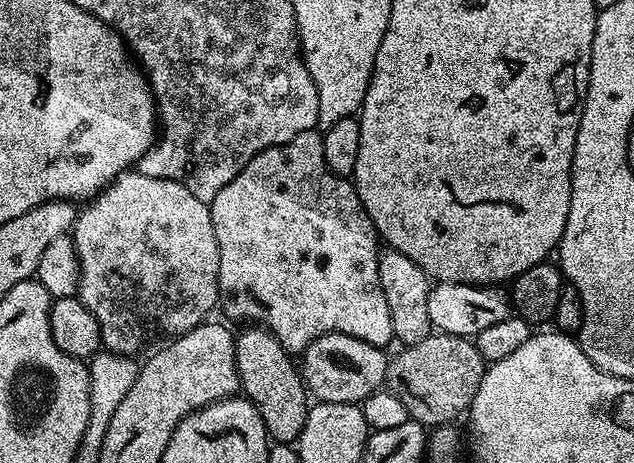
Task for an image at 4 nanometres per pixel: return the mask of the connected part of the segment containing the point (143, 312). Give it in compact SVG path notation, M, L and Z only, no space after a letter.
M125 171L79 210L70 236L80 264L78 296L90 307L90 315L98 319L100 344L109 353L136 355L144 340L159 329L169 329L172 335L189 333L209 320L208 312L217 308L220 260L212 210L209 202L190 195L182 183Z

